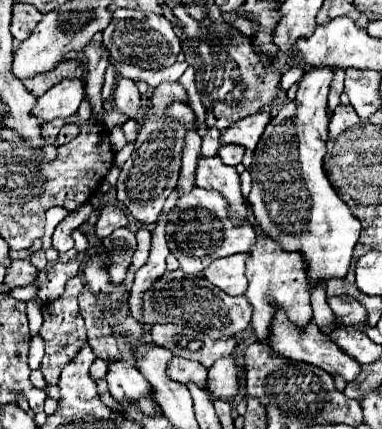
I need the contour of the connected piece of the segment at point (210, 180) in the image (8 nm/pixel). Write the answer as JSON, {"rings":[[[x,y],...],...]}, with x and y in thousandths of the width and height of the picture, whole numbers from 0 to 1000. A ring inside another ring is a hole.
{"rings":[[[524,366],[518,394],[513,394],[513,431],[534,441],[565,441],[576,445],[597,478],[602,478],[602,506],[613,506],[613,520],[634,515],[644,506],[644,473],[634,469],[628,450],[628,408],[613,389],[586,385],[576,366]]]}

